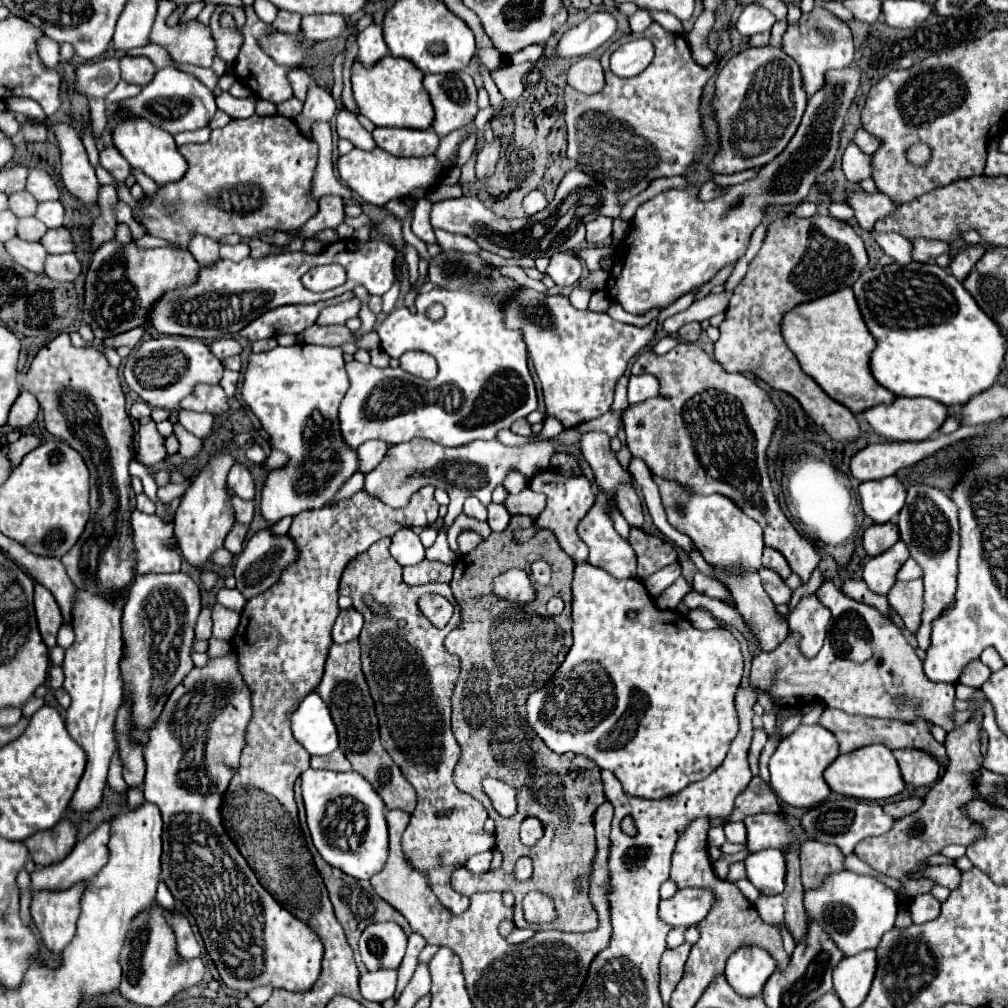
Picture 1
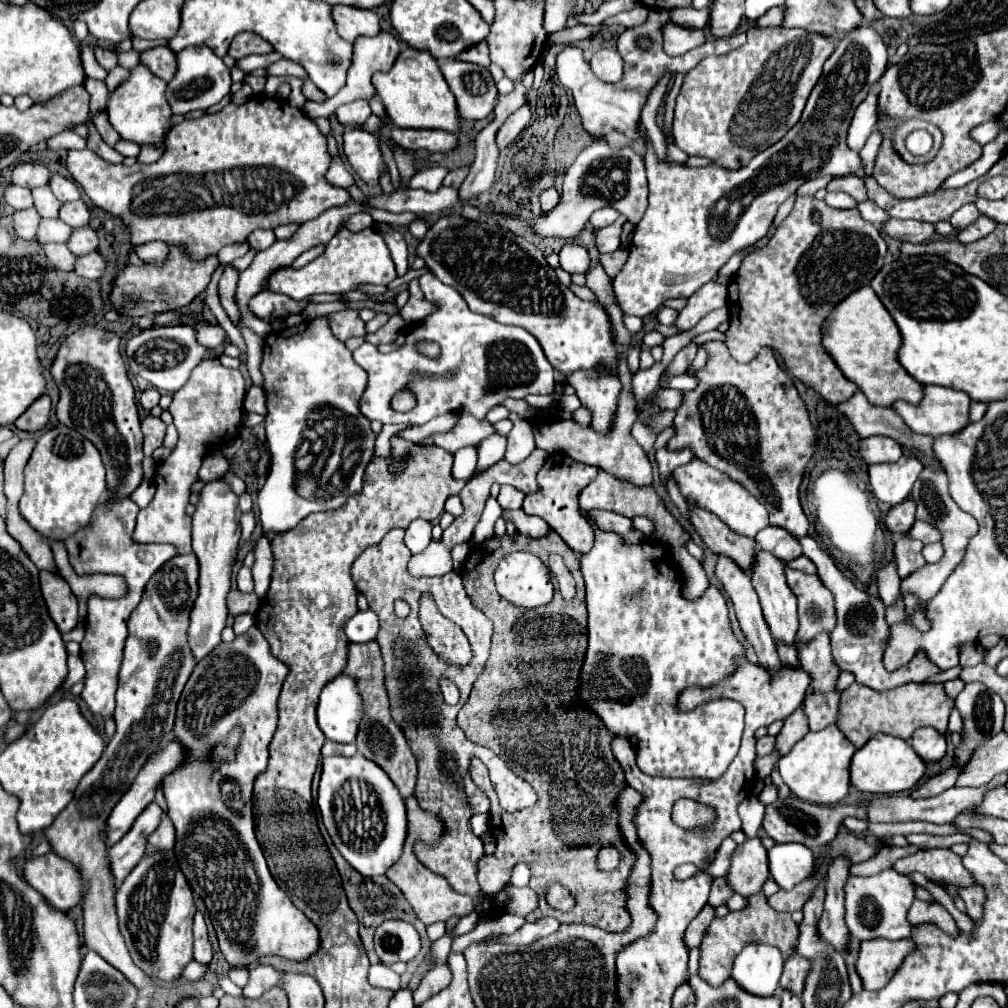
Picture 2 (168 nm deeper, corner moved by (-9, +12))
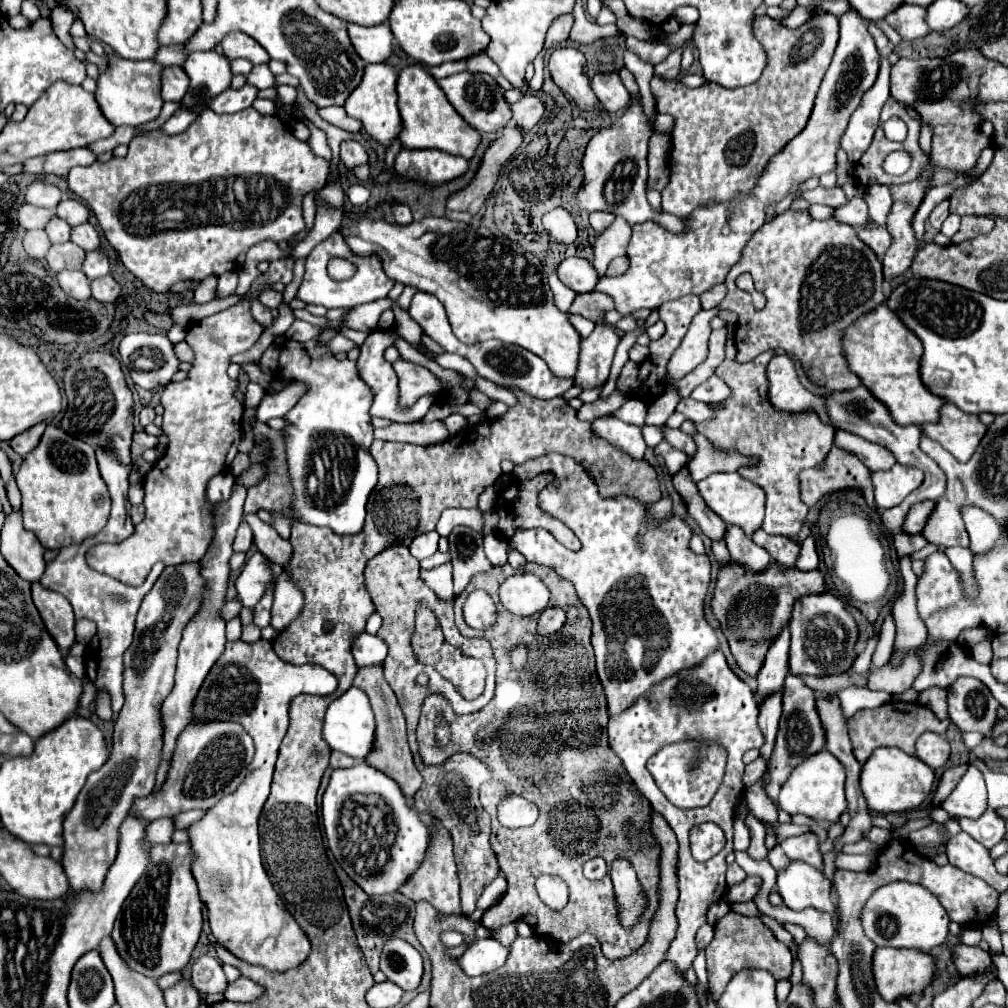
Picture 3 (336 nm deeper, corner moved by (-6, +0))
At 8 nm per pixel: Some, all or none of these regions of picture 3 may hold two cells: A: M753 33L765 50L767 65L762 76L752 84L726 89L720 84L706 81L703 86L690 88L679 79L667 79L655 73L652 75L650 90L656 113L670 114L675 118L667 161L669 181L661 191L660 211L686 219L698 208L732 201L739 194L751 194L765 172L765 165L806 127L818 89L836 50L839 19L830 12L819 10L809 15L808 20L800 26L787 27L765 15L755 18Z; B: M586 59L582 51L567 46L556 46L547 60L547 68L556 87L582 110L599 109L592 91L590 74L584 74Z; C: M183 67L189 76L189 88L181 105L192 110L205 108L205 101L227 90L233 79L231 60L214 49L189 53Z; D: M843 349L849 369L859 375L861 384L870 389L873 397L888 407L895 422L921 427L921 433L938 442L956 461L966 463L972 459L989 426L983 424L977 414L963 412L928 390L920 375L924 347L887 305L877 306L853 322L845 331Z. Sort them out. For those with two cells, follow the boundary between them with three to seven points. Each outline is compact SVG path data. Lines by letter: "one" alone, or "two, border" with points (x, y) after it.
A: one
B: one
C: one
D: two, border (947, 403), (940, 408), (940, 417), (936, 422), (928, 422), (921, 427)

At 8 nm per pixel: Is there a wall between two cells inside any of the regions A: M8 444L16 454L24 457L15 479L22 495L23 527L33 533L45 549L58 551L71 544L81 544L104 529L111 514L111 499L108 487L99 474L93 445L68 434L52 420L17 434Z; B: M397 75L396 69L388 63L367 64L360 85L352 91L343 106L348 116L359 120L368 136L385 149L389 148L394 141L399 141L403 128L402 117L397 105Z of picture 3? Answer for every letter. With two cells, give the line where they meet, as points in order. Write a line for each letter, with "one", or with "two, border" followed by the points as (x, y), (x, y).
A: two, border (47, 423), (38, 443), (24, 457)
B: one

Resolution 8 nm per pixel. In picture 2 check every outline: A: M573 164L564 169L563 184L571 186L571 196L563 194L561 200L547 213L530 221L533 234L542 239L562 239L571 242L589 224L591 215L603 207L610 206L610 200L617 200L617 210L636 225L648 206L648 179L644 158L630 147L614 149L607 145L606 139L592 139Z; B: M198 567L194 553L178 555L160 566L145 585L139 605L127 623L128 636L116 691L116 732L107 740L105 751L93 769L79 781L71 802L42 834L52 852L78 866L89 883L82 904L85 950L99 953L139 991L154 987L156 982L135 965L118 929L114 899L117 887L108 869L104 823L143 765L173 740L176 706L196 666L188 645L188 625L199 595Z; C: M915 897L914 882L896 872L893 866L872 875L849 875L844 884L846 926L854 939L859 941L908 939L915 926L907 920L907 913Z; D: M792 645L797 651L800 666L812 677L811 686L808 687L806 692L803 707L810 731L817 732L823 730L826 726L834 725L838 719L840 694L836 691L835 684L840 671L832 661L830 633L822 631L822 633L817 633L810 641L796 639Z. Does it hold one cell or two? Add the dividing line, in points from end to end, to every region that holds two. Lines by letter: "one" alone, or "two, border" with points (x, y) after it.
A: one
B: one
C: one
D: one

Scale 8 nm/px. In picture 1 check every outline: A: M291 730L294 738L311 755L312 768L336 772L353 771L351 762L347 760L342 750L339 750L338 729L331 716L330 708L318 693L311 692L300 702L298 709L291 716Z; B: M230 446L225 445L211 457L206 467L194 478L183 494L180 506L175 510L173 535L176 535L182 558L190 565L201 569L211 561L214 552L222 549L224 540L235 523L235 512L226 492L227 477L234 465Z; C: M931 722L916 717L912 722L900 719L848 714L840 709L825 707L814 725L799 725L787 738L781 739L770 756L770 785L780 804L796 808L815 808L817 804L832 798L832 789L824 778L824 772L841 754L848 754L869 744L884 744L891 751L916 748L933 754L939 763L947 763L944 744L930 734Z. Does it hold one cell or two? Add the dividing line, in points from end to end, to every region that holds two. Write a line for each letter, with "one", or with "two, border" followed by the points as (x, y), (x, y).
A: two, border (338, 749), (333, 752), (311, 756)
B: one
C: two, border (817, 723), (825, 727), (834, 736), (841, 753)

